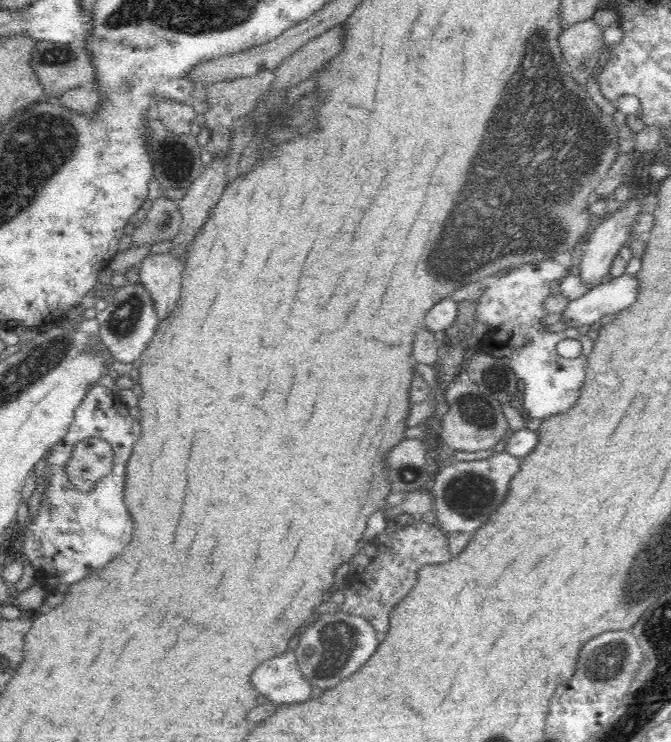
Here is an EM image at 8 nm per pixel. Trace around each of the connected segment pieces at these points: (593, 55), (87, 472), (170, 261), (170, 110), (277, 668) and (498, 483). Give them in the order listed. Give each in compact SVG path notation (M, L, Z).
M593 19L581 20L564 29L559 45L571 76L576 83L586 86L598 64L600 54L606 46L602 27Z
M102 439L82 440L72 450L66 464L70 483L80 491L91 491L112 470L113 458L114 451L109 442Z
M170 251L164 254L149 254L140 262L139 277L154 300L158 322L163 321L176 306L184 268L185 259L176 257Z
M161 97L153 112L168 129L176 132L176 135L190 135L196 131L197 113L188 103L176 103Z
M293 652L266 660L252 672L252 686L272 704L303 703L311 699L312 686L298 668Z
M501 451L484 459L456 461L435 474L431 488L436 525L446 534L474 532L504 503L509 484L520 470L520 458Z

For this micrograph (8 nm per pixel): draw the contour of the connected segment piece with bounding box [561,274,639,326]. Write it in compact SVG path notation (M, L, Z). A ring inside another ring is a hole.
M624 274L591 288L580 298L570 301L561 312L566 326L591 325L605 314L618 314L632 306L637 299L639 280L635 275Z

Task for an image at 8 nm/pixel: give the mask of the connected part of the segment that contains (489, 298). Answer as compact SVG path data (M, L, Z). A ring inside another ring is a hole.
M548 259L538 264L526 263L522 268L510 270L506 276L498 279L477 300L475 309L476 322L486 323L489 328L476 349L493 353L495 358L502 359L502 361L513 369L515 375L524 381L523 408L530 418L545 419L549 416L566 412L578 400L580 388L582 388L582 382L584 382L586 376L585 370L588 356L591 356L594 349L594 341L588 335L581 334L577 330L577 327L568 327L560 333L549 333L543 331L544 326L540 325L540 318L550 314L544 308L543 302L551 294L550 288L552 288L552 282L568 275L568 269L554 259ZM566 338L580 340L583 348L578 358L570 360L562 358L558 354L556 345L560 340L566 340Z

